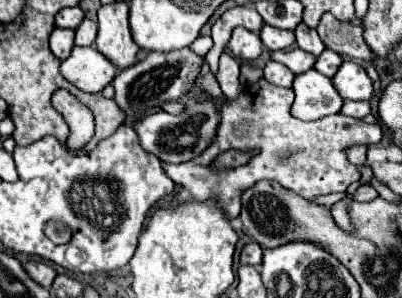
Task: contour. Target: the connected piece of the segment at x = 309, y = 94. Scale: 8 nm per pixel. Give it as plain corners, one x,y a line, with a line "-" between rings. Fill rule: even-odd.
308,70
296,76
292,88
296,92
292,114
298,120
318,120
336,114
344,104
332,80
316,70

